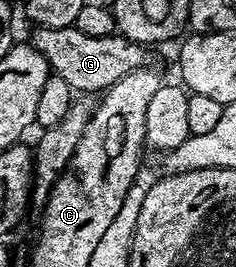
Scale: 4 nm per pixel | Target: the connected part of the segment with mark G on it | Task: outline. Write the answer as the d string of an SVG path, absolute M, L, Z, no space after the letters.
M76 26L65 27L62 30L43 27L34 29L33 32L33 47L45 57L50 71L63 76L63 80L67 80L67 84L74 92L104 92L111 84L115 84L115 80L127 76L127 72L135 72L135 68L139 68L146 61L146 47L117 32L102 38L86 36L85 33L79 32Z

